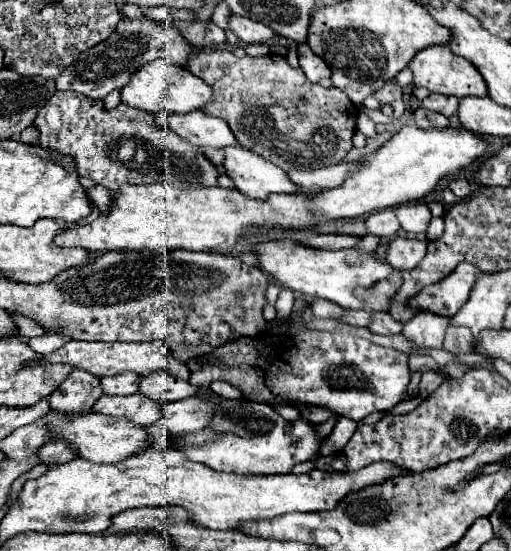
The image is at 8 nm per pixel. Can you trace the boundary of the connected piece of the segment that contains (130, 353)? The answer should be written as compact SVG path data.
M68 340L60 350L46 356L48 362L68 362L80 370L86 370L94 376L116 376L122 372L136 372L140 376L152 374L160 368L168 370L176 378L190 378L190 370L186 362L176 360L164 342L84 342L84 340Z

